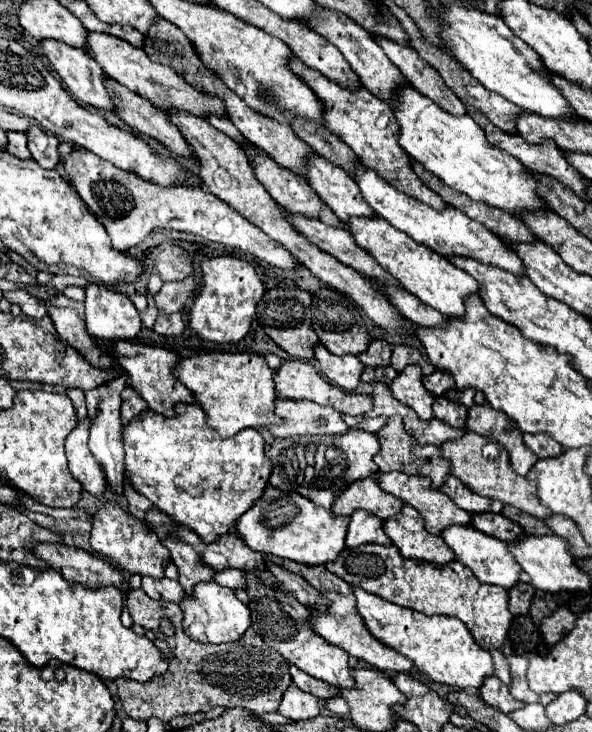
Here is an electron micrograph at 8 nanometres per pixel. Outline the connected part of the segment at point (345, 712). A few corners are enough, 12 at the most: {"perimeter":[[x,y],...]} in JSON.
{"perimeter":[[341,696],[327,700],[325,708],[333,714],[349,716],[349,704]]}

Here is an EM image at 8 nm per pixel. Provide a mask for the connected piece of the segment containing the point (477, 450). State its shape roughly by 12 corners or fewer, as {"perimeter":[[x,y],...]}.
{"perimeter":[[465,432],[441,446],[453,476],[473,492],[541,520],[551,512],[537,484],[517,476],[505,448]]}

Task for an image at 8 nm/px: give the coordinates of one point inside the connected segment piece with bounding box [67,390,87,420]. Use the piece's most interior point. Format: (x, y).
(77, 397)

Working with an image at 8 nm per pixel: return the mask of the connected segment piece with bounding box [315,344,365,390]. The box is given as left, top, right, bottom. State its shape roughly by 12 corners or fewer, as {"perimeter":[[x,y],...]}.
{"perimeter":[[315,348],[321,372],[343,390],[355,390],[365,370],[357,356]]}

